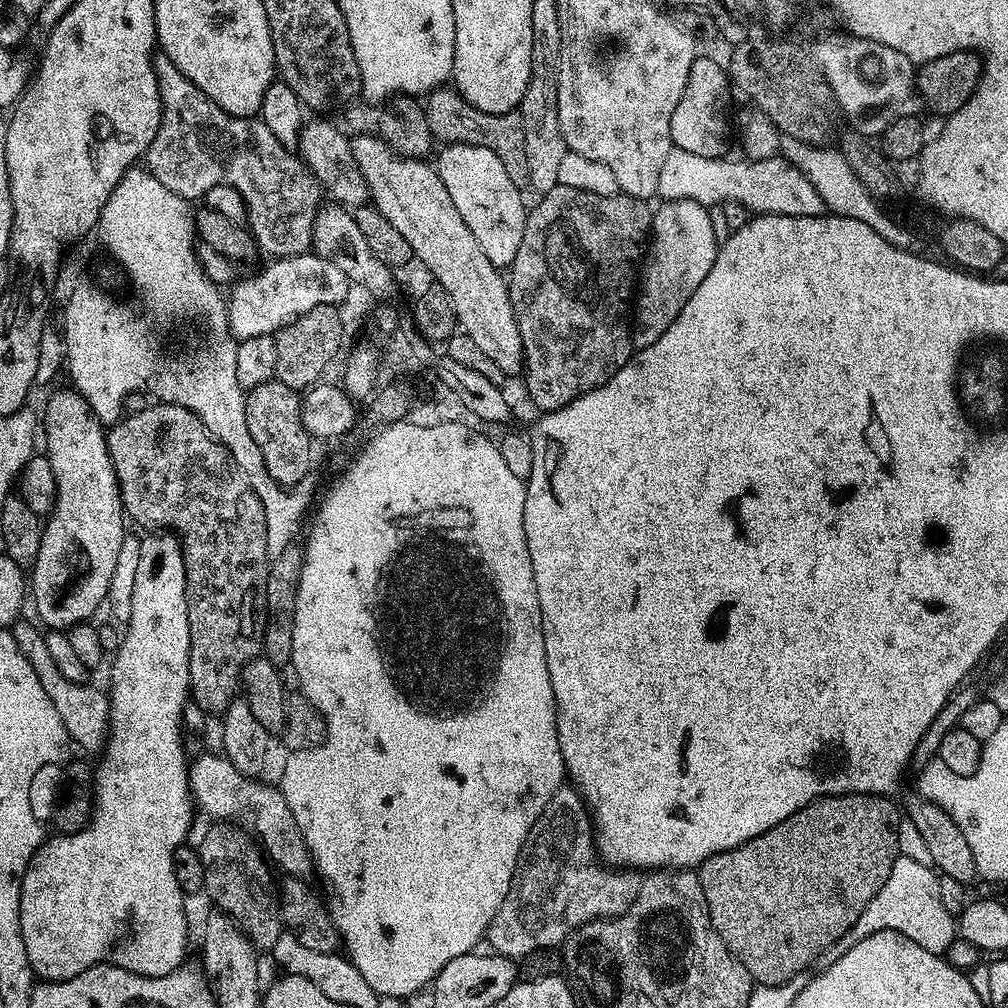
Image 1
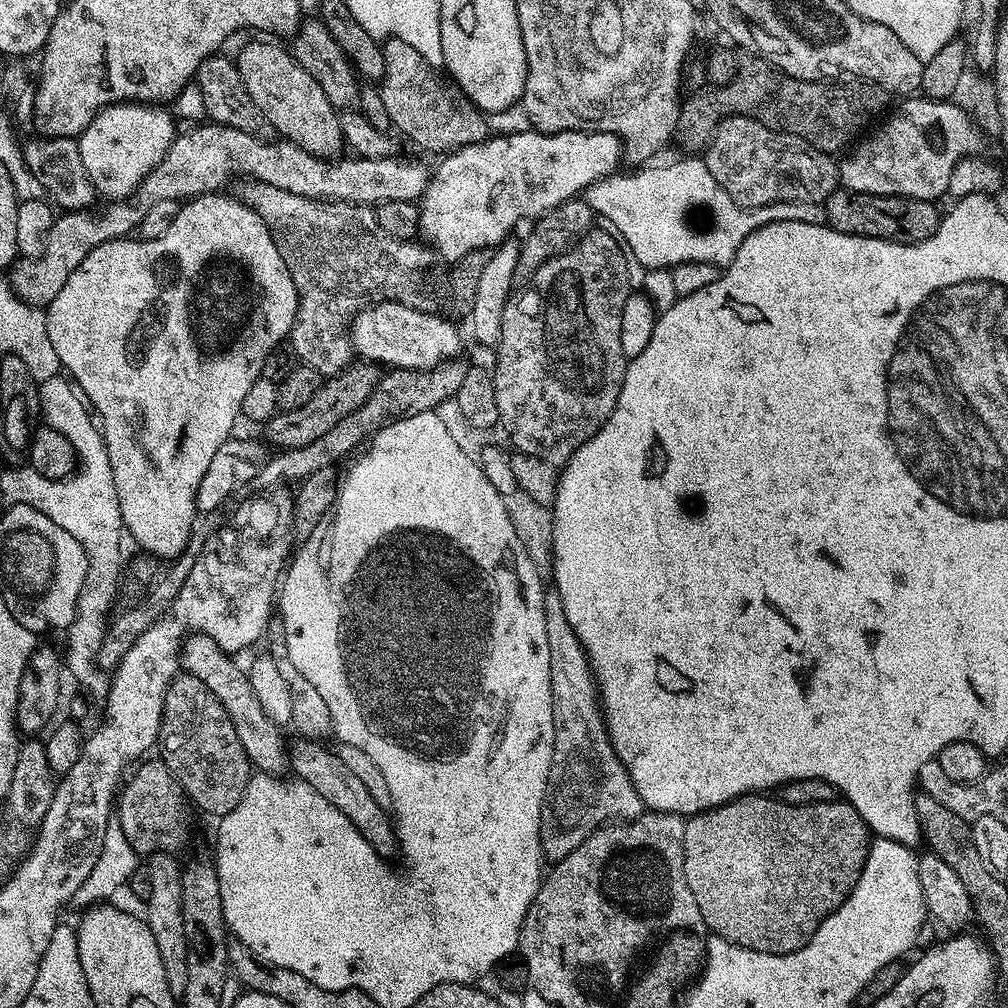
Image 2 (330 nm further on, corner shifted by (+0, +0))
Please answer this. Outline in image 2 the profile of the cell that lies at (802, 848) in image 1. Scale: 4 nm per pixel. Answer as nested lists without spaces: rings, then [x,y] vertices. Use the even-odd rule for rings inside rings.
[[[749,794],[739,796],[737,800],[726,802],[717,808],[711,808],[705,812],[699,812],[697,816],[689,816],[684,821],[684,869],[686,870],[686,882],[690,886],[690,894],[698,902],[698,910],[704,919],[703,927],[713,936],[720,936],[726,942],[742,946],[746,950],[758,950],[762,954],[771,956],[785,956],[791,952],[802,950],[814,938],[814,934],[820,928],[820,924],[854,890],[858,878],[864,869],[864,863],[868,857],[870,847],[870,829],[868,824],[854,806],[850,806],[843,799],[827,800],[821,804],[807,804],[806,806],[790,806],[778,798],[771,800],[768,794]]]

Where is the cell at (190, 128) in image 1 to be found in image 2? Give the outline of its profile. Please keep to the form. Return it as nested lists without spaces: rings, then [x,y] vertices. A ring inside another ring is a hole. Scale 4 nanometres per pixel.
[[[256,182],[245,183],[245,188],[238,192],[239,199],[243,200],[248,207],[253,208],[256,213],[262,218],[262,222],[266,222],[266,226],[270,230],[270,234],[274,238],[274,242],[278,246],[278,254],[282,254],[282,262],[286,262],[286,270],[290,270],[290,278],[294,278],[294,290],[300,299],[300,305],[296,311],[296,321],[292,327],[292,335],[290,337],[290,345],[296,351],[296,356],[301,365],[314,369],[320,373],[321,377],[331,378],[344,371],[349,364],[354,360],[354,349],[352,347],[352,338],[350,335],[350,325],[352,320],[359,312],[363,312],[365,308],[374,305],[382,304],[386,300],[397,300],[399,304],[405,304],[411,308],[421,310],[432,310],[437,306],[436,296],[432,291],[436,288],[436,283],[443,281],[446,276],[445,269],[442,267],[440,255],[436,249],[431,246],[425,246],[420,242],[411,240],[399,240],[390,234],[386,234],[386,230],[382,230],[382,226],[378,226],[378,218],[375,211],[367,204],[348,204],[344,200],[315,200],[314,198],[306,198],[302,194],[290,194],[286,190],[278,190],[261,186]]]

